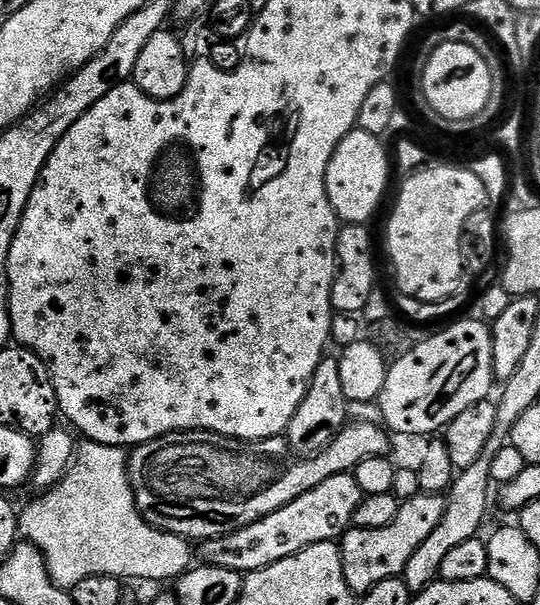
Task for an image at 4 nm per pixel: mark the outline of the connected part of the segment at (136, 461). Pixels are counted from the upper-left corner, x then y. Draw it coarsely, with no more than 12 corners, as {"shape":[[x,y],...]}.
{"shape":[[353,421],[289,467],[288,438],[186,431],[132,448],[139,513],[222,539],[385,455]]}

